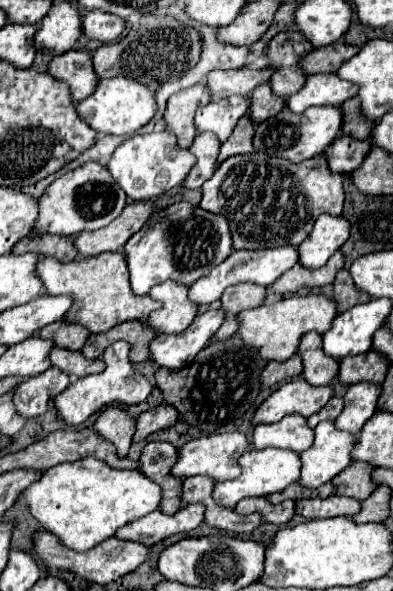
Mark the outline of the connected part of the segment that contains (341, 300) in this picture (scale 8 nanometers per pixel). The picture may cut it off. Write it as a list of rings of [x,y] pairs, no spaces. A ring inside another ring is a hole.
[[[340,270],[336,274],[336,280],[334,280],[332,286],[334,286],[332,298],[336,300],[340,312],[344,312],[344,310],[348,310],[348,308],[352,308],[356,304],[364,304],[364,302],[370,300],[370,296],[366,292],[360,292],[354,286],[354,280],[352,280],[352,276],[350,276],[348,270]]]

